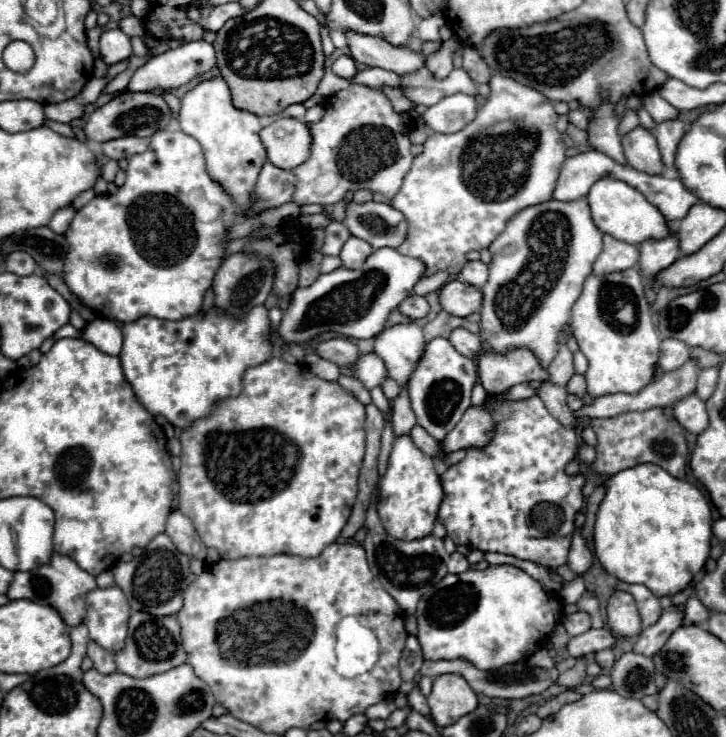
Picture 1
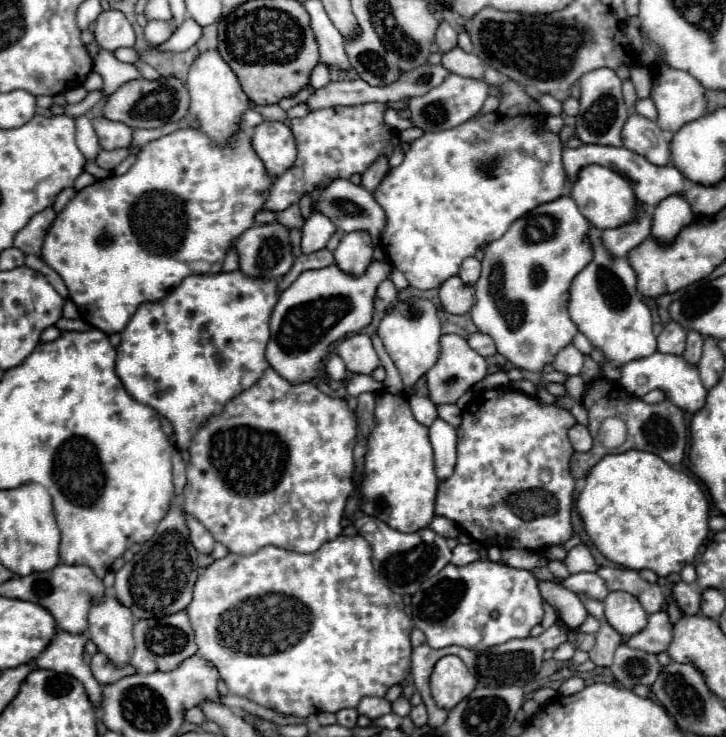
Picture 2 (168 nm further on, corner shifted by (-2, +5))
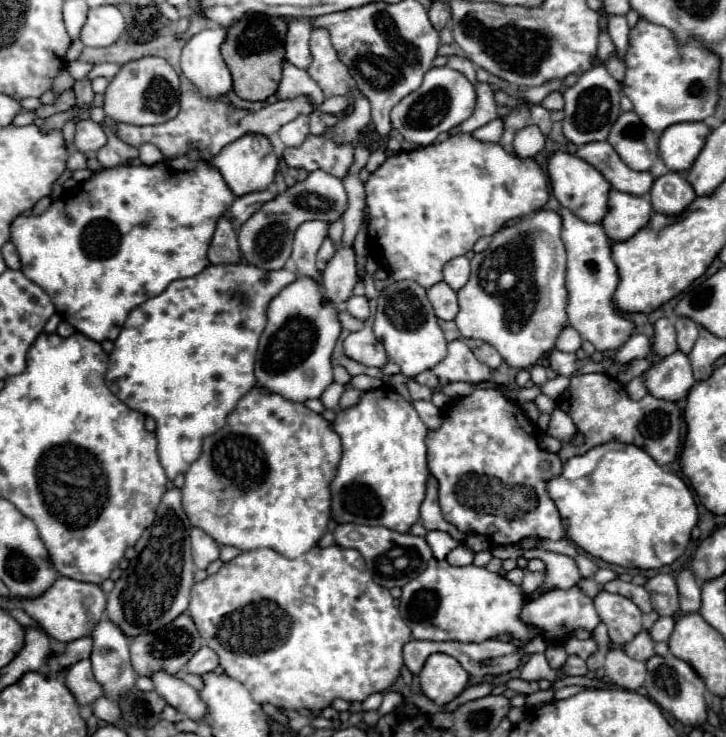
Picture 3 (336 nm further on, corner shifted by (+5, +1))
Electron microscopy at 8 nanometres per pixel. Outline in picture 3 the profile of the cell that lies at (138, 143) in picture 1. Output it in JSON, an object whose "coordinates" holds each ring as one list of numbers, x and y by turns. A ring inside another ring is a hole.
{"coordinates":[[91,118,77,122,77,134,75,134,75,148,79,152,97,152,107,144,107,134,101,128,101,124,93,122]]}

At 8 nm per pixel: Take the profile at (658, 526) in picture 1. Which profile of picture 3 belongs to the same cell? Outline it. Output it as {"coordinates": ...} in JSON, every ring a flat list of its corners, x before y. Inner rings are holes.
{"coordinates":[[607,442,583,456,571,458,563,464,563,474,549,480,547,492,561,514,567,536,577,546,593,558,623,568,659,570,673,564,685,552,691,540,691,530,697,524,697,506,687,484,677,474,663,470,647,452,633,444]]}

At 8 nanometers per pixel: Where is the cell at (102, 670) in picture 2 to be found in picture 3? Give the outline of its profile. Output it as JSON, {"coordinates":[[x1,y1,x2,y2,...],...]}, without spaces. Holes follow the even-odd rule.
{"coordinates":[[79,660,73,664,65,676,65,684,79,704,91,704,95,698,103,696,103,688,93,676,91,660]]}

